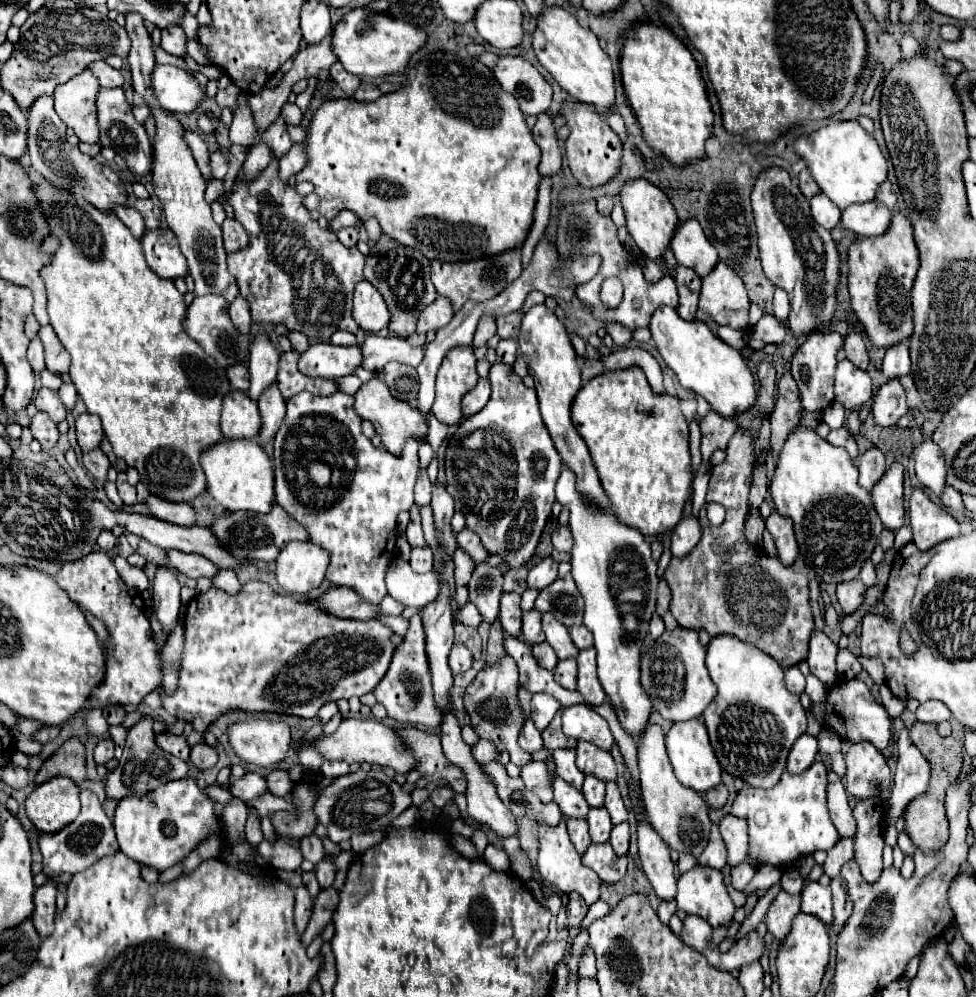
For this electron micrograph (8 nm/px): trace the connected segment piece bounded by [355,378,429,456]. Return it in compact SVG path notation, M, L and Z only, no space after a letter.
M377 378L363 384L363 388L355 394L355 410L363 420L371 420L375 424L375 430L381 436L385 448L389 452L395 452L395 456L399 456L399 452L403 452L403 444L411 436L419 436L419 442L427 442L427 432L429 432L427 416L423 416L417 408L409 406L407 402L393 398L389 388Z

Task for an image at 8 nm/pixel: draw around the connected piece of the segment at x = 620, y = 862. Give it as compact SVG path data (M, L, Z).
M609 842L605 844L591 844L587 852L581 856L583 866L591 868L603 882L615 884L625 876L627 870L627 856L617 856Z

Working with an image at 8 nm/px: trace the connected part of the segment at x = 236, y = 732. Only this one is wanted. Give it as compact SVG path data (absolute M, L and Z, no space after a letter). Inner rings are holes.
M251 720L231 726L229 740L241 762L259 764L261 768L275 768L287 758L291 730L287 724Z

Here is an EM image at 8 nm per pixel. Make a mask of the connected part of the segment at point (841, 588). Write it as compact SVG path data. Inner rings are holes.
M851 580L851 582L843 582L837 586L837 600L839 600L845 616L857 612L857 608L865 600L865 590L867 588L863 586L861 580Z

